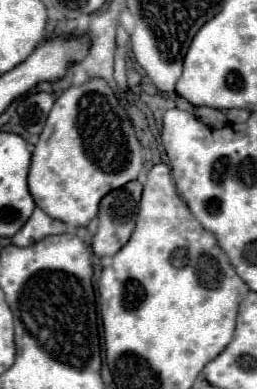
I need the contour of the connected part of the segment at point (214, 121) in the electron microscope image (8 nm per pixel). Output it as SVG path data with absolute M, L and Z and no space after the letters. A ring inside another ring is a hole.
M197 107L195 117L205 121L205 125L209 127L225 127L227 125L227 117L223 111L219 109L211 109L211 107Z

